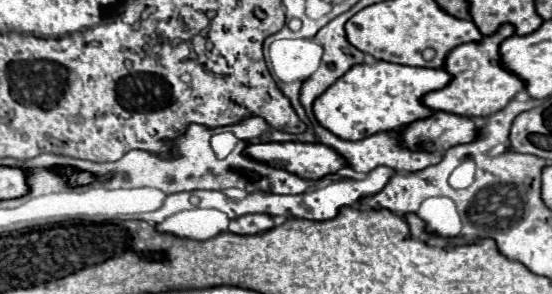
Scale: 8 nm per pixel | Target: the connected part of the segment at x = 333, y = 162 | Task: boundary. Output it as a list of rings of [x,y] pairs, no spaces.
[[[257,142],[257,144],[249,144],[245,154],[251,156],[253,160],[265,162],[275,168],[283,168],[283,170],[293,172],[307,180],[321,180],[329,174],[337,174],[341,168],[347,168],[347,162],[343,162],[343,158],[339,158],[339,154],[335,154],[335,150],[331,150],[329,146],[323,146],[323,144],[303,144],[303,142],[283,142],[283,144],[267,142],[267,144],[263,144],[263,142]]]

